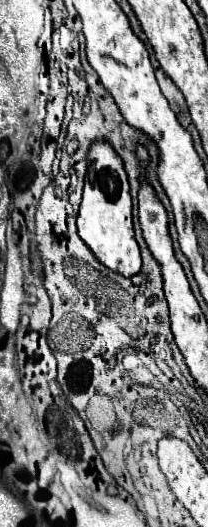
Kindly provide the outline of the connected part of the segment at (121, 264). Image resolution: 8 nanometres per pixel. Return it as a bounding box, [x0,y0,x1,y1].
[78,137,140,277]

